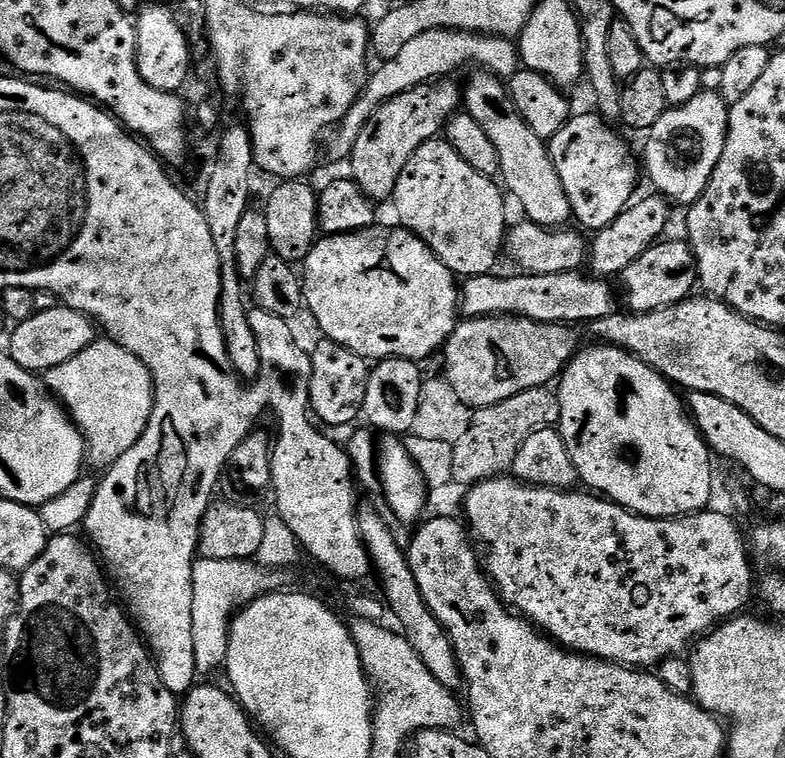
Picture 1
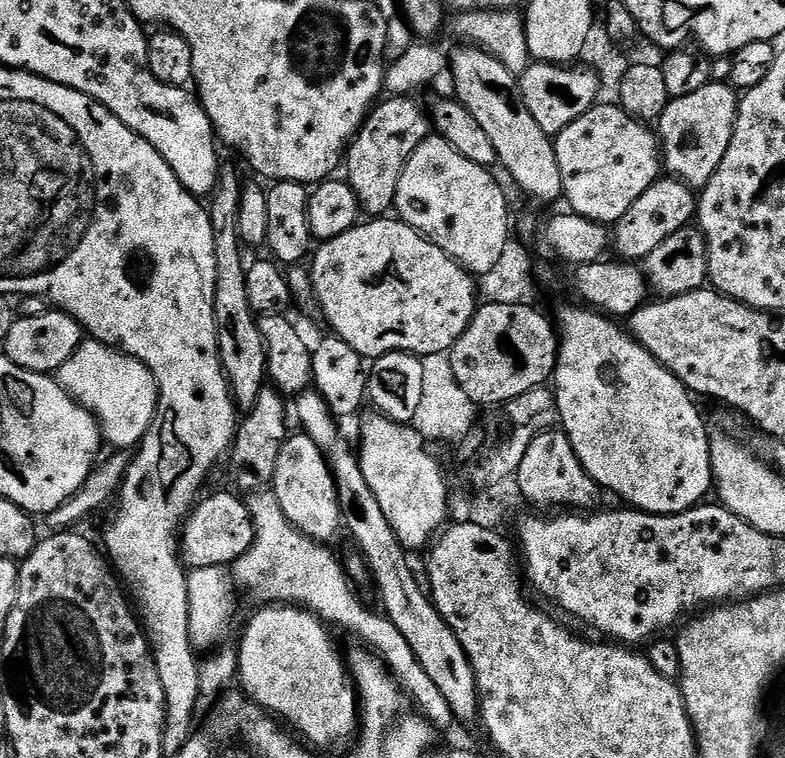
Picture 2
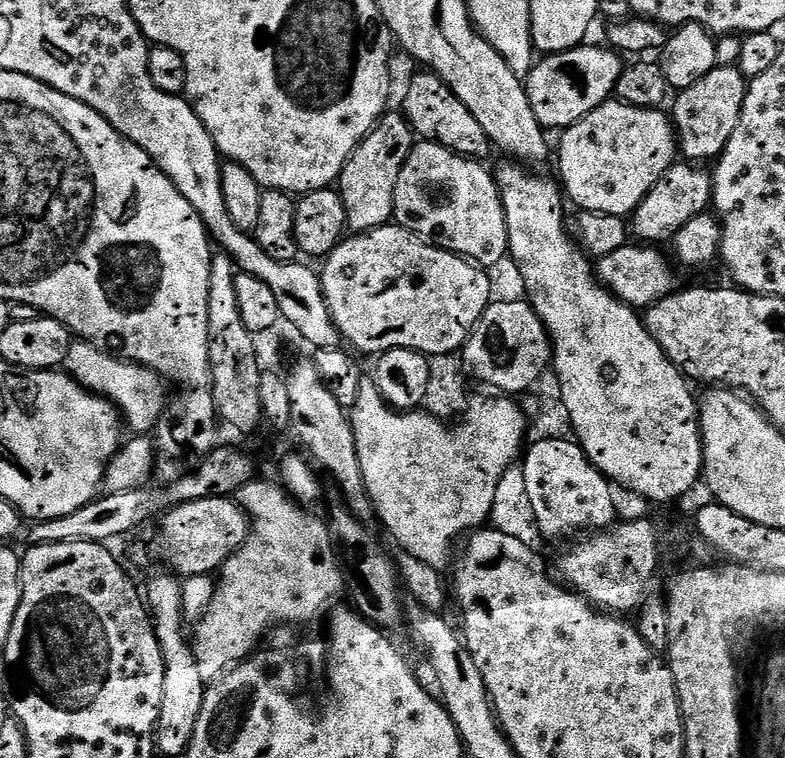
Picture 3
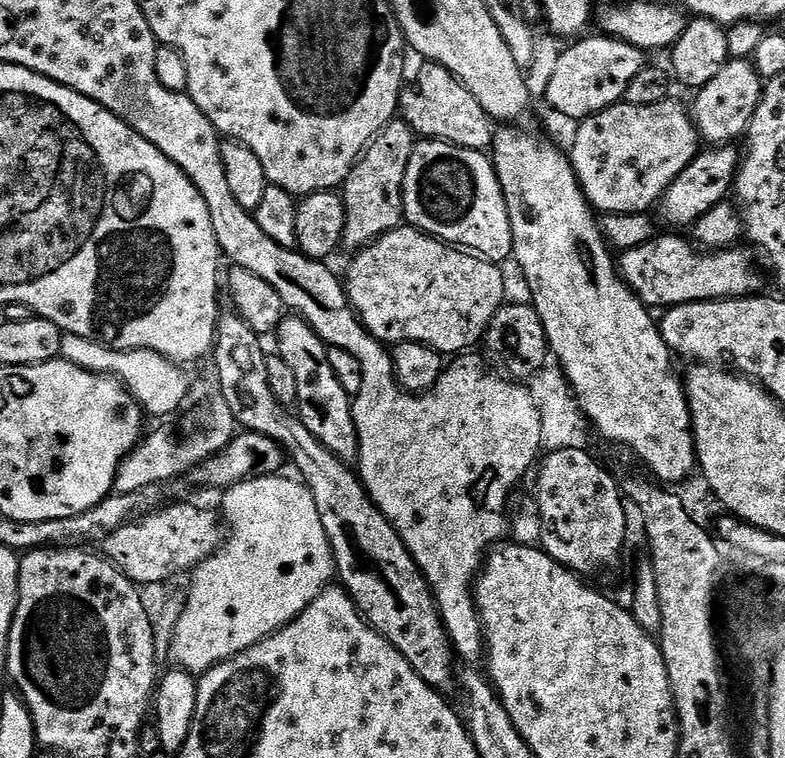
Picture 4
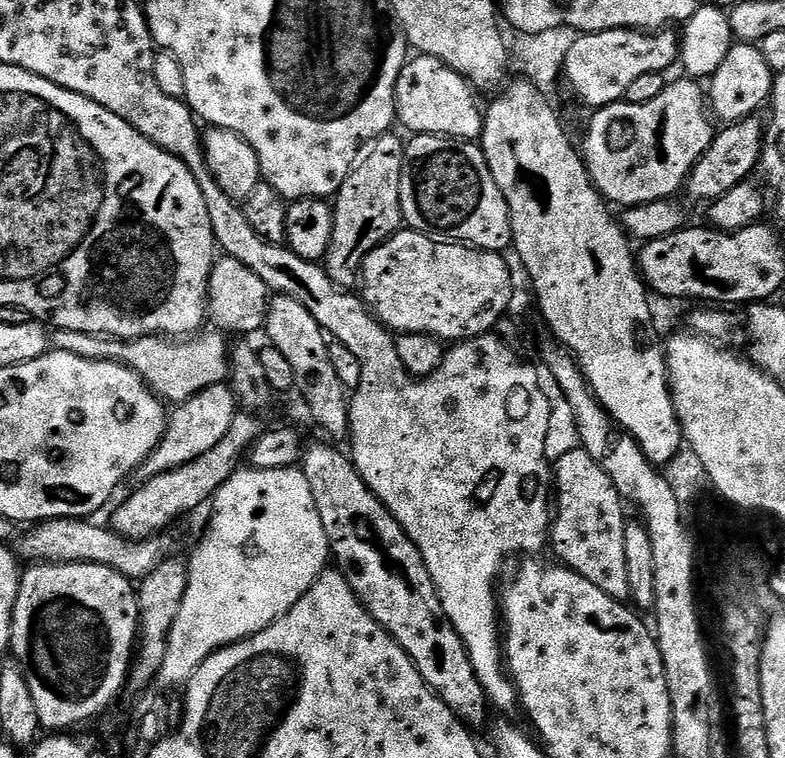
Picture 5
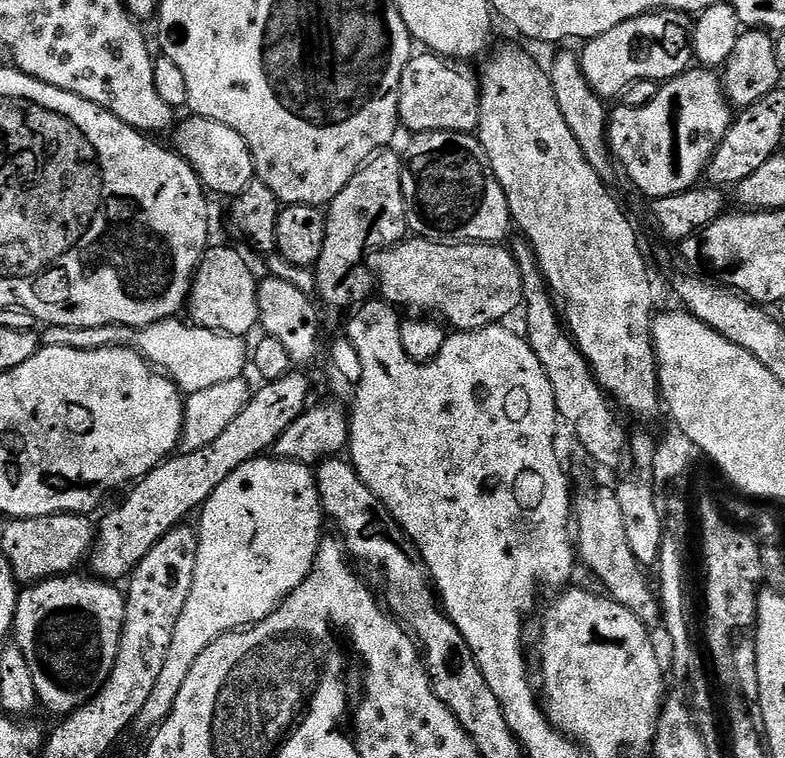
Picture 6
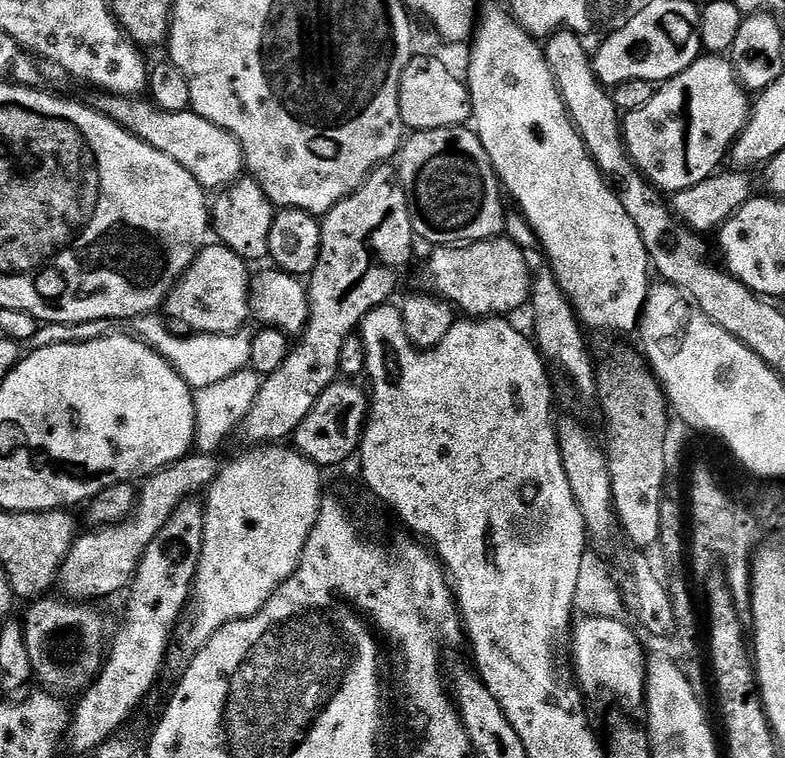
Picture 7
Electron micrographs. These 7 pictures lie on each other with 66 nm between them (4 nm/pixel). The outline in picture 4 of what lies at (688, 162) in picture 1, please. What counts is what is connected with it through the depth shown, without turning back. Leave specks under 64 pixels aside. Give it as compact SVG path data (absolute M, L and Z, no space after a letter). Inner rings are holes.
M732 58L706 86L695 93L696 101L690 104L690 115L701 141L712 146L732 144L748 131L748 123L752 121L754 110L758 106L760 96L764 92L756 68L744 58Z

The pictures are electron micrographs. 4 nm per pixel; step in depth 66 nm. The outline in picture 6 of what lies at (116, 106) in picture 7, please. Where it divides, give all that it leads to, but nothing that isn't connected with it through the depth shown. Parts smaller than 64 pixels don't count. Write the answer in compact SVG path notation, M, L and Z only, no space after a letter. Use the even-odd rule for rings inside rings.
M189 115L187 119L175 125L175 151L194 169L200 183L209 193L217 192L227 198L241 196L255 179L253 156L250 146L246 146L246 138L242 138L238 130L230 130L230 126L222 126L222 122L194 115Z

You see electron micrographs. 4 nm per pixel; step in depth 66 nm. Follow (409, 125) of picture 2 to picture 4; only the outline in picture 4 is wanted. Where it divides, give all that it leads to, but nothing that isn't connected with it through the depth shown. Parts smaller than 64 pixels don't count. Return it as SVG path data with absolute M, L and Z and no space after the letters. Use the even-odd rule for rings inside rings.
M393 119L391 124L385 126L364 150L364 155L356 161L350 170L348 179L342 185L344 197L344 236L342 248L348 254L355 254L362 248L367 248L374 240L379 240L385 232L393 231L402 224L404 203L402 202L402 178L406 166L410 162L410 154L414 147L414 133L403 119Z

